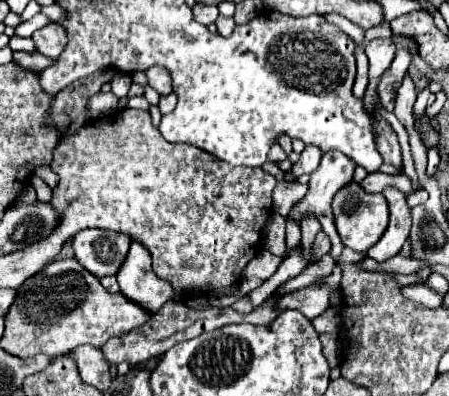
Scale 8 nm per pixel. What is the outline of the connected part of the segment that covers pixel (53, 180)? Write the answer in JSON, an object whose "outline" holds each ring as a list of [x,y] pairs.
{"outline":[[[42,166],[42,168],[36,168],[36,172],[34,172],[36,176],[40,176],[50,188],[54,188],[56,184],[58,184],[58,176],[50,170],[50,166]]]}

